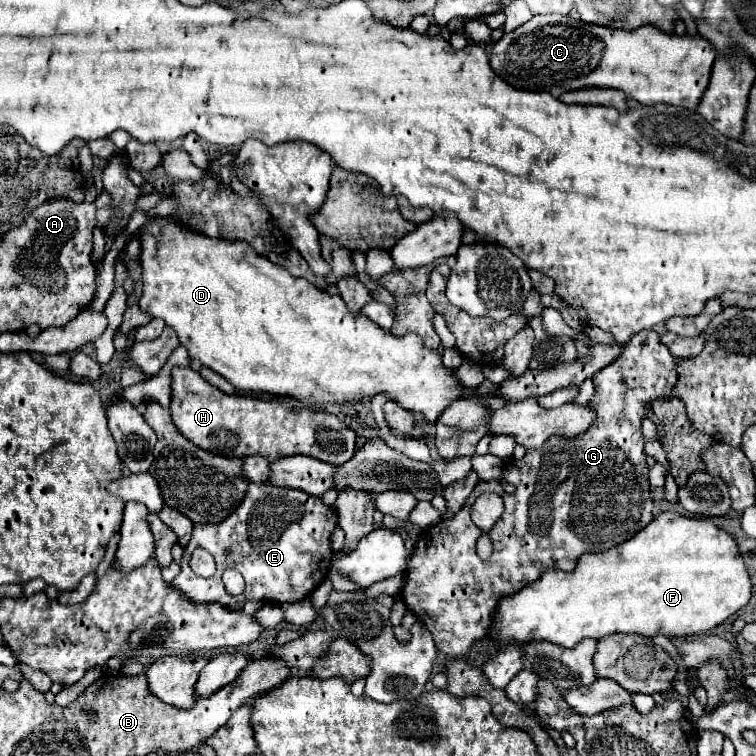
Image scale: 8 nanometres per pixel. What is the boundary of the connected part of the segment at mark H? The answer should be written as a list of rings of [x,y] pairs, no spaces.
[[[173,367],[171,371],[171,417],[191,443],[225,457],[261,455],[277,461],[289,455],[311,455],[331,465],[343,465],[355,453],[355,433],[335,415],[307,407],[285,407],[281,399],[265,401],[247,393],[227,395],[191,367]]]

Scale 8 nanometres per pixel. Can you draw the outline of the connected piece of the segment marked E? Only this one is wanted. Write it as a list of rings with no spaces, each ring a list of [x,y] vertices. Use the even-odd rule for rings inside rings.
[[[251,483],[247,487],[247,493],[239,505],[239,509],[235,509],[235,513],[231,513],[227,519],[223,519],[221,523],[215,525],[199,525],[195,523],[193,535],[183,551],[183,563],[181,563],[181,573],[173,579],[171,587],[175,591],[181,593],[181,597],[185,597],[191,603],[221,603],[225,609],[243,609],[243,605],[247,601],[265,601],[271,605],[277,603],[295,603],[301,601],[305,597],[311,595],[311,591],[327,577],[329,567],[331,567],[331,557],[333,557],[333,549],[331,549],[331,533],[333,529],[339,525],[339,515],[333,507],[325,505],[321,501],[321,497],[311,497],[305,491],[299,489],[285,489],[285,487],[277,487],[271,483]],[[201,547],[205,551],[209,551],[215,557],[217,563],[217,573],[209,579],[197,577],[195,573],[191,573],[189,567],[189,557],[191,553]],[[225,567],[233,567],[237,569],[243,577],[245,577],[245,591],[241,595],[229,595],[223,587],[221,575],[225,571]]]

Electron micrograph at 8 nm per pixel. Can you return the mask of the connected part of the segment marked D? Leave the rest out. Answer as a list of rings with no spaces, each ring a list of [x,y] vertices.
[[[149,217],[143,227],[139,227],[139,241],[141,241],[141,273],[143,273],[143,295],[139,299],[139,307],[149,313],[151,317],[159,317],[167,323],[167,327],[175,329],[181,345],[189,351],[191,359],[201,361],[201,365],[213,369],[215,373],[223,375],[237,391],[265,391],[273,395],[291,395],[299,401],[303,401],[307,407],[319,407],[327,403],[347,403],[347,401],[359,401],[363,397],[371,397],[375,393],[385,393],[389,399],[397,401],[401,407],[411,411],[421,411],[427,421],[437,421],[441,411],[455,399],[469,395],[469,389],[463,389],[459,381],[453,377],[453,371],[443,367],[439,351],[431,351],[423,347],[423,341],[419,341],[417,335],[407,333],[403,337],[395,337],[391,333],[385,333],[379,329],[371,319],[367,319],[363,313],[351,313],[347,309],[347,303],[339,297],[337,291],[319,289],[311,285],[307,279],[295,279],[287,269],[281,265],[271,263],[267,257],[253,251],[253,247],[245,245],[243,241],[229,241],[229,239],[215,239],[207,237],[203,233],[191,231],[179,221],[173,221],[171,217]]]

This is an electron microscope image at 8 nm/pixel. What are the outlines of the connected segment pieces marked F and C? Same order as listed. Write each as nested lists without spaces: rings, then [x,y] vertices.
[[[667,511],[621,545],[603,553],[583,553],[573,571],[561,573],[559,569],[549,569],[521,591],[501,597],[485,639],[499,649],[511,643],[519,647],[531,641],[549,641],[571,649],[585,637],[601,639],[613,633],[635,633],[643,637],[665,635],[669,639],[693,637],[721,625],[727,617],[747,605],[749,597],[751,579],[735,539],[711,521],[689,519],[675,511]]]
[[[537,15],[493,45],[491,69],[517,89],[549,91],[555,97],[585,87],[611,87],[641,105],[667,103],[695,111],[715,57],[717,51],[707,39],[665,33],[653,25],[625,31],[583,21],[549,23]]]

